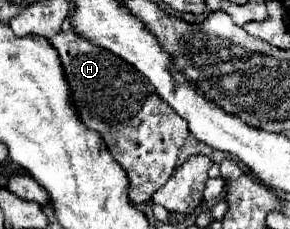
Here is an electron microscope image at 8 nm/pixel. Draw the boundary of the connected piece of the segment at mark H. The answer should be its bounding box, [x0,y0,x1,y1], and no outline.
[49,30,189,202]

